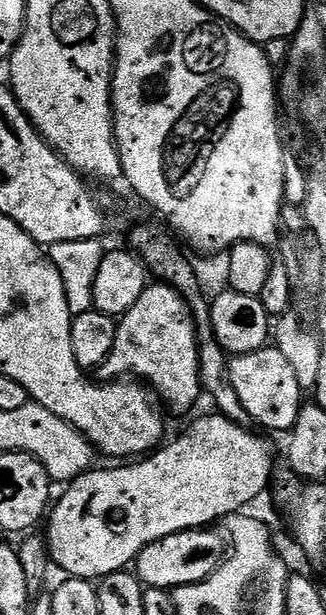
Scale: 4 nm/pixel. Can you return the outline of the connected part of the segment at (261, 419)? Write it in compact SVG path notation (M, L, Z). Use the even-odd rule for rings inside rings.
M271 349L234 355L229 362L229 376L233 380L233 392L237 392L237 400L241 400L252 423L255 421L267 430L290 432L305 398L299 387L299 374L294 364L281 351Z

